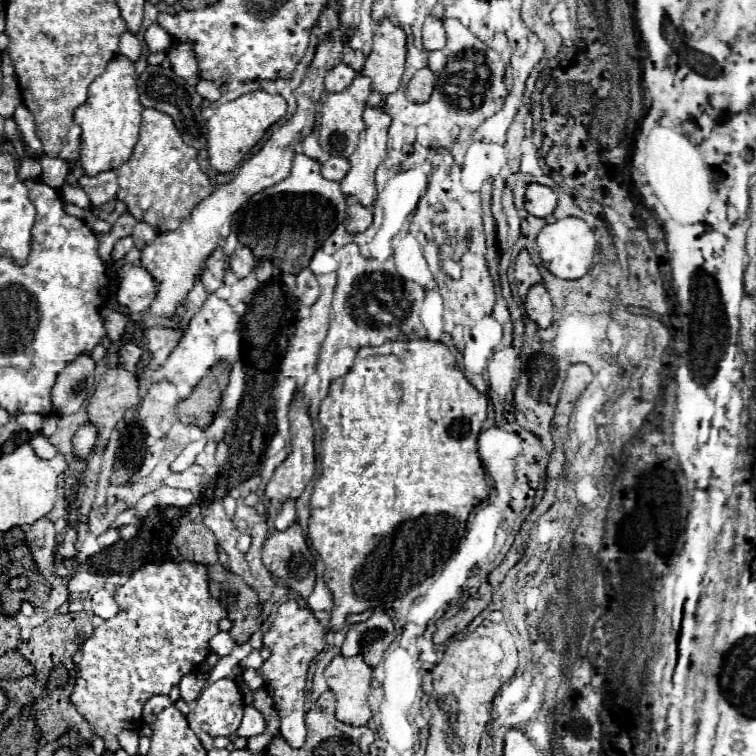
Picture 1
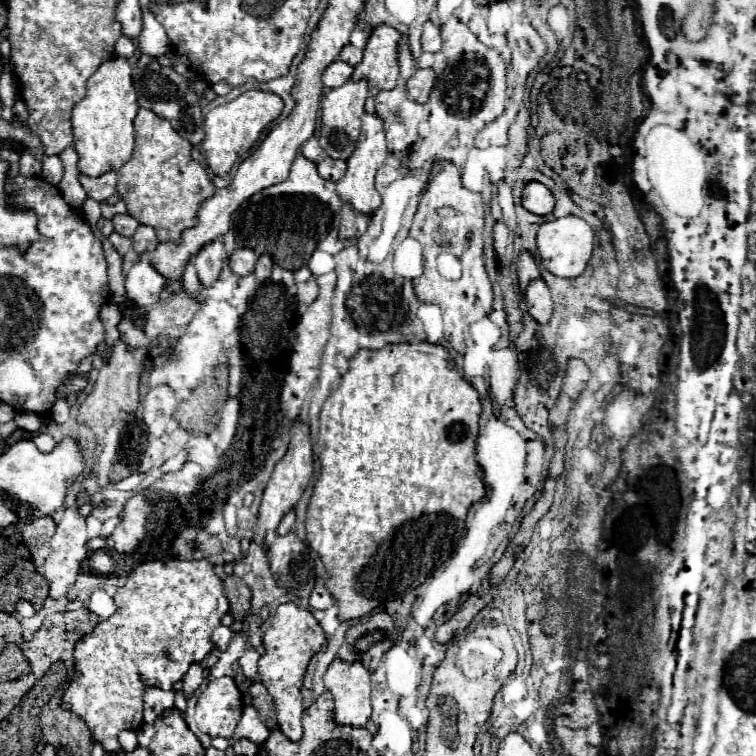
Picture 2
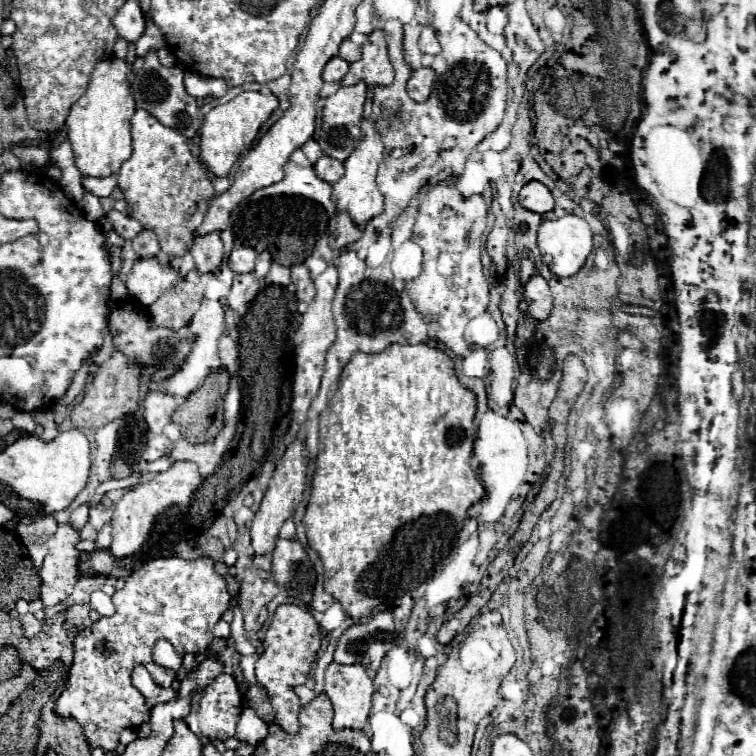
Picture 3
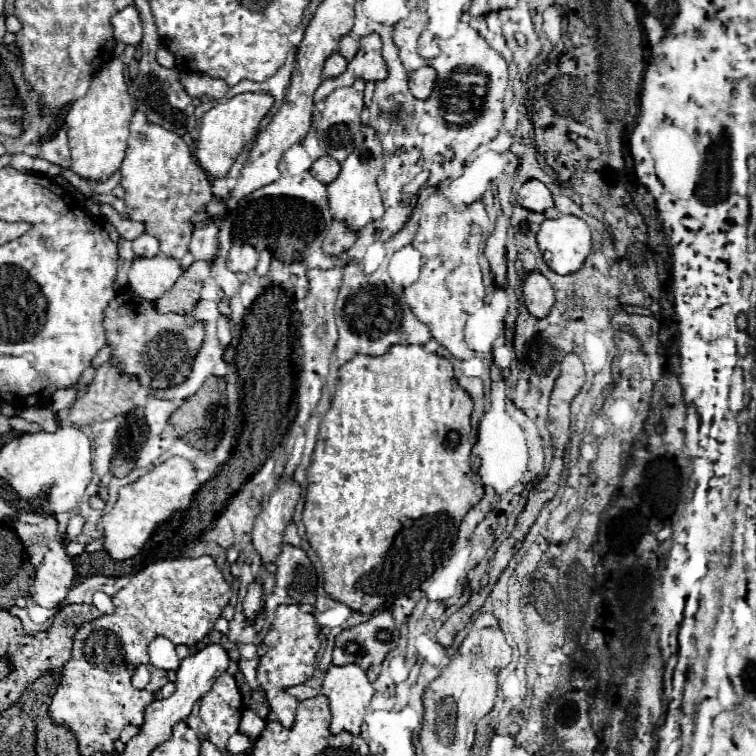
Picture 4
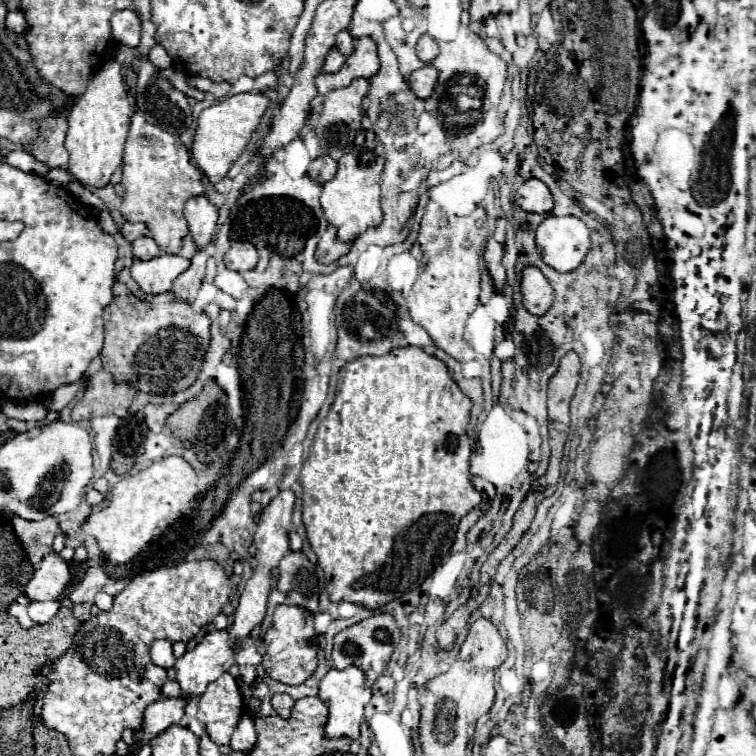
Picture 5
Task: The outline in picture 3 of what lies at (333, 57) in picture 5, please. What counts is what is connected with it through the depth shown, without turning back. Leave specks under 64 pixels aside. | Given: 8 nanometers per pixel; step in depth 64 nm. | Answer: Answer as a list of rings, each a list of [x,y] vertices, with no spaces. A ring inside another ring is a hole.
[[[334,56],[328,60],[328,64],[324,66],[324,72],[322,72],[322,78],[324,82],[340,82],[340,78],[344,78],[344,74],[348,72],[348,62],[342,60],[340,56]]]

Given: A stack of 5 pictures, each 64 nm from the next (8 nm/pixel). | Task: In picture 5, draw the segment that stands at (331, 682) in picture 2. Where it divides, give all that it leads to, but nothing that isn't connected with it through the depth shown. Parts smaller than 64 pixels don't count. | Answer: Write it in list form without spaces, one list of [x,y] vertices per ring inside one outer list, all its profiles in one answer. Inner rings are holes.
[[[348,666],[346,670],[330,670],[322,680],[320,680],[320,694],[318,698],[328,706],[328,720],[324,726],[324,736],[326,738],[352,738],[356,740],[360,734],[360,724],[364,718],[364,708],[370,702],[372,690],[366,688],[366,678],[364,672],[356,666]]]

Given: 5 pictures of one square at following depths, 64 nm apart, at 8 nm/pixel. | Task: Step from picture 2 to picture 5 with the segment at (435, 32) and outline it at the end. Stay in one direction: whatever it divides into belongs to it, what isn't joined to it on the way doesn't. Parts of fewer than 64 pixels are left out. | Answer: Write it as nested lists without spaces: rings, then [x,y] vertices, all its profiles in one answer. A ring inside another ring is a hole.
[[[424,34],[424,36],[418,40],[416,50],[418,50],[418,58],[420,58],[424,64],[430,64],[430,62],[436,58],[436,54],[438,54],[438,46],[436,46],[436,42],[434,42],[428,34]]]

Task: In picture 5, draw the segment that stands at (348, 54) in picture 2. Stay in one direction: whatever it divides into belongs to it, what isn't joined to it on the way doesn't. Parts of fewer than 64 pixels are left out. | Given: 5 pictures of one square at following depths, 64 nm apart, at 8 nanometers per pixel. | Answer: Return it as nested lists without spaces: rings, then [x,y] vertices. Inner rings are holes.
[[[340,30],[340,32],[336,34],[336,48],[338,48],[344,56],[352,54],[352,50],[354,50],[354,38],[350,36],[348,30]]]

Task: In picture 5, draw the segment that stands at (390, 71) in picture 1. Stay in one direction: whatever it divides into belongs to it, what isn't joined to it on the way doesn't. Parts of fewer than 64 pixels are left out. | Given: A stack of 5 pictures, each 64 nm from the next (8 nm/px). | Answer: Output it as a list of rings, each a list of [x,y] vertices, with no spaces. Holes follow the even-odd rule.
[[[358,38],[356,40],[356,46],[354,46],[354,52],[346,58],[344,66],[334,72],[334,74],[324,74],[320,72],[316,76],[316,88],[318,88],[318,94],[316,98],[310,102],[310,108],[312,112],[318,112],[320,106],[322,106],[322,100],[330,90],[336,90],[336,88],[344,88],[348,86],[354,78],[372,78],[372,74],[376,74],[376,70],[380,68],[380,62],[378,62],[378,54],[376,54],[376,44],[370,40],[370,38]]]

